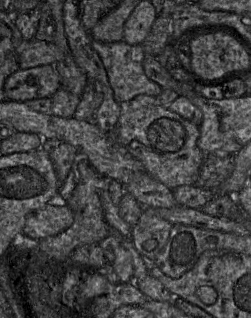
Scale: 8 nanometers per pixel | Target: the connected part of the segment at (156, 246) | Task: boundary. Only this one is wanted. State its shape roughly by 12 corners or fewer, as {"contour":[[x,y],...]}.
{"contour":[[143,209],[132,244],[155,261],[172,225]]}

